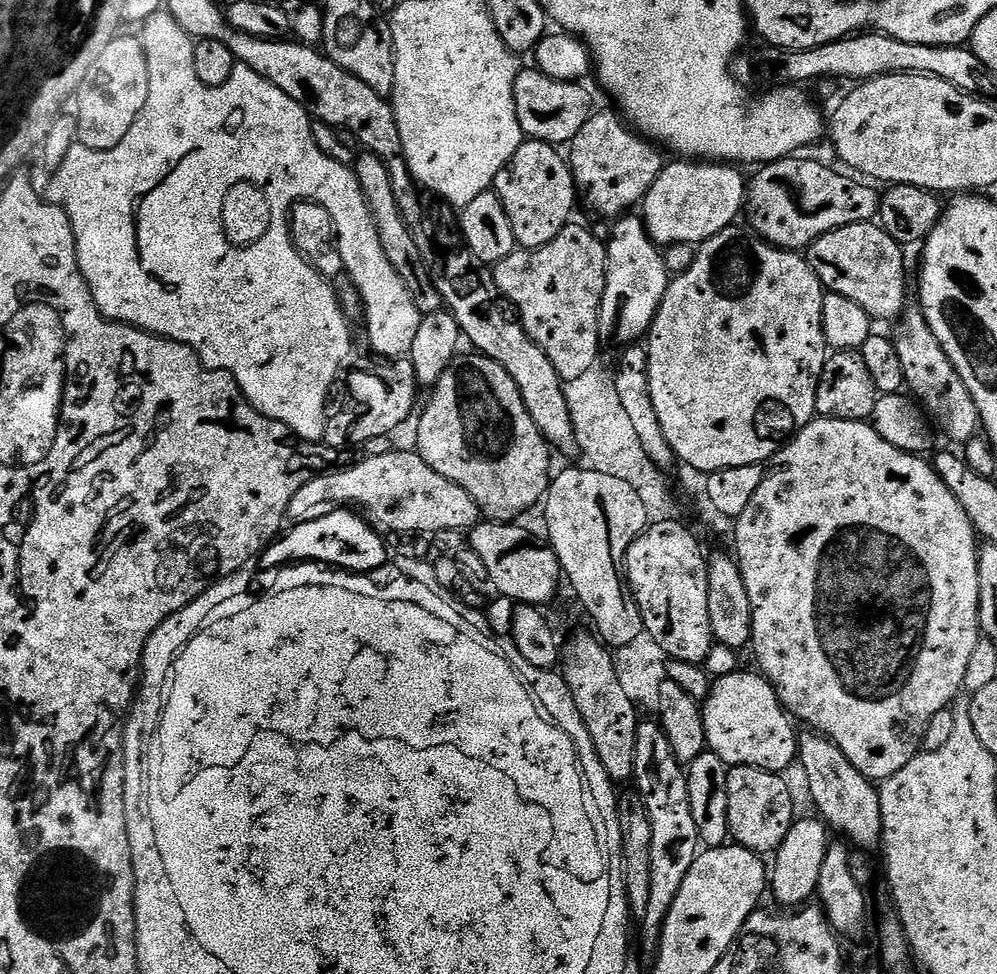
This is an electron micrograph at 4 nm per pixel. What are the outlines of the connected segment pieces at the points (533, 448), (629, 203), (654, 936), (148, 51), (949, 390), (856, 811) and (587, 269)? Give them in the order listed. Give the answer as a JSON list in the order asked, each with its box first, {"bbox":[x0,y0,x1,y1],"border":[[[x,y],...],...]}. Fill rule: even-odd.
[{"bbox":[414,355,554,522],"border":[[[457,355],[438,382],[431,385],[432,397],[416,424],[414,448],[431,468],[442,474],[442,478],[450,478],[450,482],[462,486],[462,490],[474,498],[480,507],[481,517],[516,522],[523,512],[530,511],[536,503],[537,507],[547,497],[550,477],[554,472],[553,453],[538,426],[534,426],[530,410],[526,410],[526,402],[522,402],[522,394],[518,394],[518,386],[514,386],[514,378],[510,378],[510,374],[506,374],[506,370],[502,370],[502,366],[489,356],[471,355]]]},{"bbox":[566,111,666,218],"border":[[[593,111],[586,126],[582,126],[572,139],[566,159],[572,169],[572,177],[576,179],[577,189],[583,199],[584,196],[588,199],[589,206],[600,216],[620,218],[631,213],[635,209],[632,207],[643,201],[648,188],[654,186],[664,168],[666,156],[655,143],[633,131],[619,111],[611,111]]]},{"bbox":[634,719,702,954],"border":[[[641,719],[637,726],[634,742],[634,788],[639,792],[650,818],[650,903],[646,905],[646,914],[642,917],[641,924],[644,925],[640,928],[640,936],[644,939],[645,950],[652,954],[660,943],[666,914],[670,914],[670,906],[674,906],[674,898],[678,898],[678,889],[681,888],[686,874],[690,874],[690,866],[694,866],[702,848],[698,826],[694,826],[694,814],[690,814],[690,790],[685,765],[680,764],[678,758],[674,758],[674,750],[670,750],[670,742],[655,719]]]},{"bbox":[46,10,422,441],"border":[[[167,10],[154,13],[143,22],[142,29],[144,29],[142,41],[150,80],[145,108],[138,114],[137,120],[130,126],[129,133],[122,142],[112,150],[90,150],[80,143],[73,143],[73,148],[61,158],[60,165],[57,166],[56,173],[48,184],[46,199],[48,203],[57,204],[59,208],[64,209],[64,213],[70,218],[82,278],[90,286],[92,301],[98,306],[104,319],[114,320],[117,324],[129,324],[132,328],[153,332],[156,336],[165,336],[167,340],[190,346],[190,350],[194,350],[194,354],[205,369],[229,372],[238,382],[244,397],[254,406],[254,410],[266,414],[266,418],[274,418],[274,422],[282,422],[282,426],[286,426],[301,440],[323,441],[332,383],[341,375],[343,368],[340,367],[348,356],[352,336],[344,325],[344,312],[340,309],[335,294],[332,293],[333,285],[324,279],[292,244],[289,228],[289,212],[292,206],[300,201],[312,201],[329,212],[335,228],[335,243],[344,263],[343,271],[347,275],[352,275],[352,280],[356,283],[365,306],[368,307],[368,340],[372,343],[373,350],[380,355],[377,357],[407,357],[414,346],[414,334],[418,334],[422,313],[418,310],[418,306],[414,306],[414,298],[410,298],[410,290],[406,290],[406,282],[402,282],[394,266],[390,266],[390,258],[386,258],[386,250],[382,250],[376,223],[370,214],[368,204],[364,201],[362,186],[356,180],[355,171],[349,165],[328,157],[319,149],[318,143],[314,142],[311,129],[314,120],[307,107],[294,102],[294,98],[290,98],[290,94],[282,94],[282,90],[278,90],[274,82],[266,82],[262,74],[254,74],[250,66],[241,63],[237,63],[236,69],[232,71],[230,78],[226,78],[226,82],[222,82],[222,86],[211,88],[198,82],[198,74],[194,74],[195,43],[192,37],[186,34],[186,30],[182,30],[182,26],[174,22],[174,18]],[[252,184],[256,188],[269,187],[264,192],[264,204],[268,207],[264,220],[268,225],[253,244]]]},{"bbox":[894,311,981,445],"border":[[[905,311],[898,327],[900,329],[894,332],[894,339],[898,358],[902,358],[907,391],[919,401],[936,428],[940,427],[950,439],[957,440],[957,445],[965,445],[981,431],[980,411],[978,406],[974,406],[974,398],[970,398],[970,390],[966,390],[966,382],[958,378],[958,370],[954,370],[950,358],[946,358],[946,350],[942,350],[938,338],[934,338],[923,312]]]},{"bbox":[798,730,882,850],"border":[[[804,730],[798,736],[798,768],[804,771],[812,804],[817,808],[819,819],[828,825],[833,833],[845,832],[847,843],[860,850],[879,849],[882,844],[882,810],[877,785],[868,780],[819,732]]]},{"bbox":[492,222,608,380],"border":[[[569,222],[566,227],[546,246],[541,248],[521,248],[510,253],[502,262],[492,268],[496,285],[501,297],[508,300],[520,311],[519,323],[523,324],[526,334],[554,362],[561,380],[579,378],[594,366],[600,356],[600,312],[604,303],[606,278],[608,277],[608,250],[605,241],[599,240],[588,228],[577,222]]]}]

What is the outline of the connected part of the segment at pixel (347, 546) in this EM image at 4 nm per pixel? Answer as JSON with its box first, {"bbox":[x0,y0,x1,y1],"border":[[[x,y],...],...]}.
{"bbox":[258,508,384,570],"border":[[[336,508],[327,512],[330,513],[296,525],[288,534],[286,532],[269,544],[258,558],[259,567],[272,570],[282,560],[289,558],[306,558],[307,561],[320,562],[331,560],[356,568],[364,568],[369,562],[376,567],[381,566],[384,556],[377,554],[375,546],[368,544],[368,539],[378,544],[382,540],[380,536],[382,534],[369,521],[366,523],[358,515],[352,513],[355,511],[351,509]]]}

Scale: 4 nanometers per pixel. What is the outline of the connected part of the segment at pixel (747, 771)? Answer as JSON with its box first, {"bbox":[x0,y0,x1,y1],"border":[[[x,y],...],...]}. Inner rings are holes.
{"bbox":[726,764,797,854],"border":[[[745,764],[729,767],[726,782],[726,795],[730,805],[728,831],[735,843],[761,854],[772,854],[779,848],[797,815],[796,808],[792,805],[792,792],[784,779],[783,775]]]}

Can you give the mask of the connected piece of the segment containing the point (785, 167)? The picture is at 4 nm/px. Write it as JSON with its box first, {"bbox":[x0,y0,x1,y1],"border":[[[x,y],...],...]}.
{"bbox":[746,158,882,250],"border":[[[800,158],[765,164],[753,180],[751,177],[747,181],[746,224],[756,235],[775,248],[806,250],[822,234],[830,234],[842,226],[866,224],[879,217],[882,196],[872,189],[875,187],[871,183],[843,171],[835,172],[820,160],[796,159]]]}

